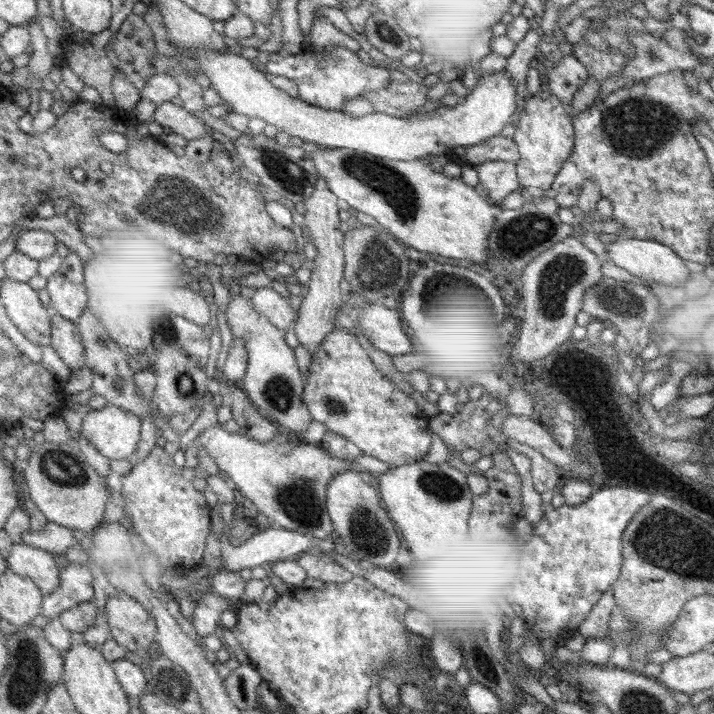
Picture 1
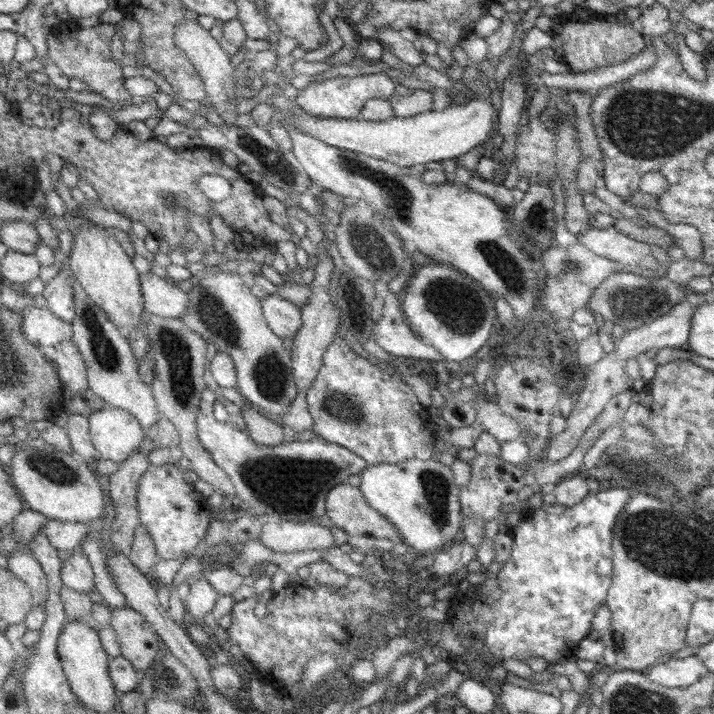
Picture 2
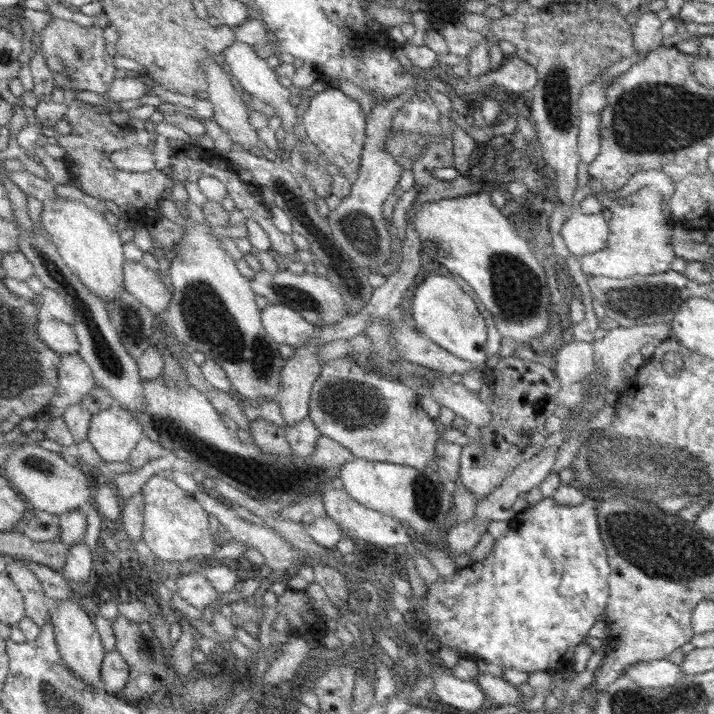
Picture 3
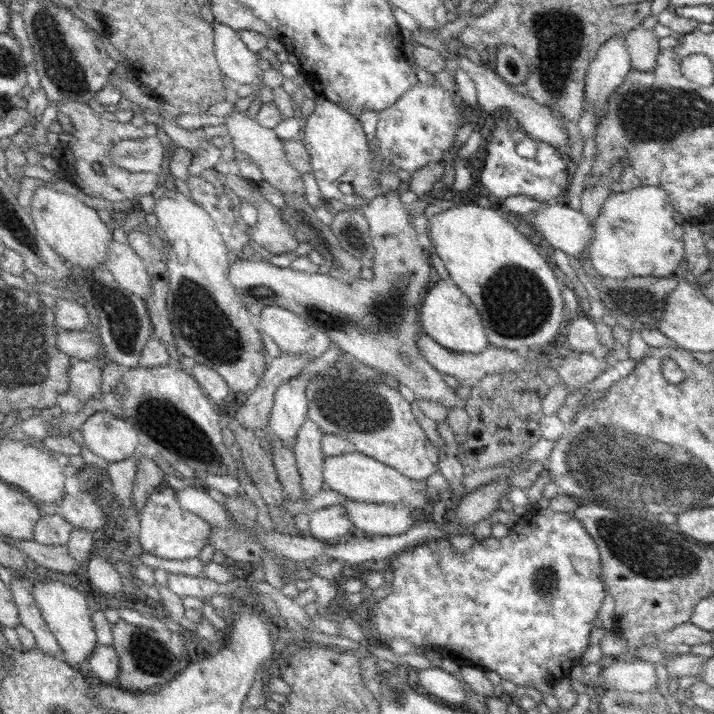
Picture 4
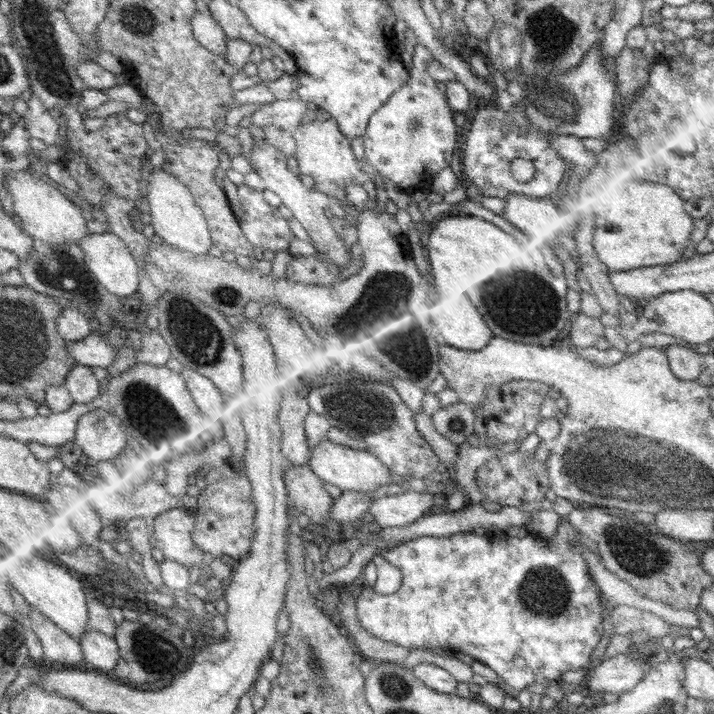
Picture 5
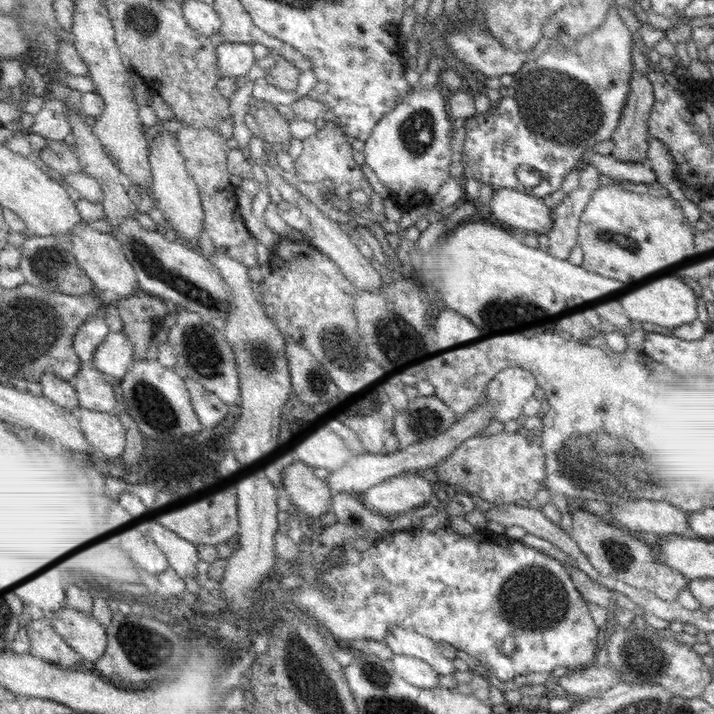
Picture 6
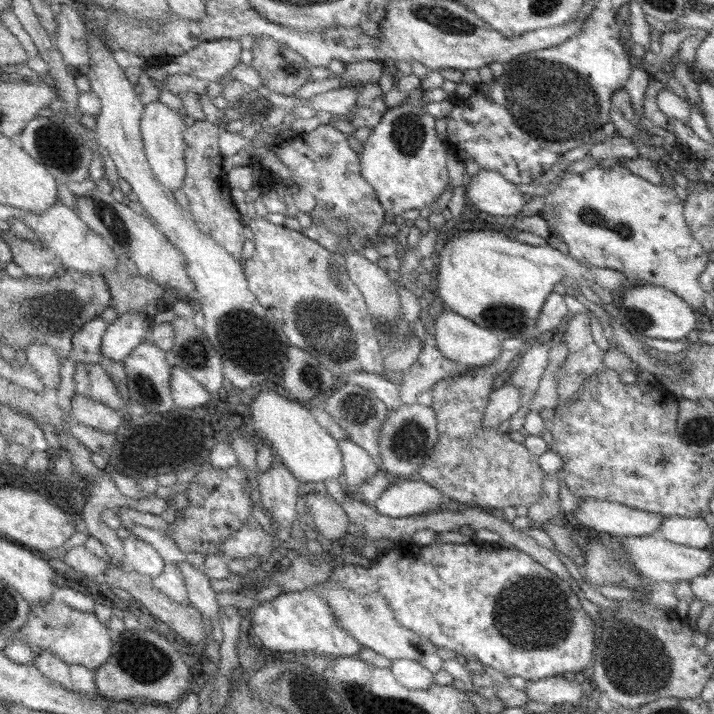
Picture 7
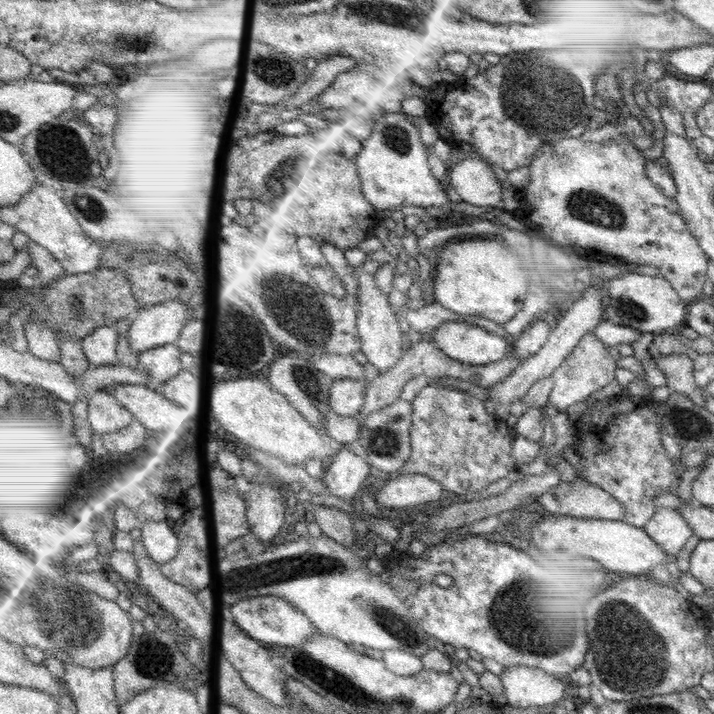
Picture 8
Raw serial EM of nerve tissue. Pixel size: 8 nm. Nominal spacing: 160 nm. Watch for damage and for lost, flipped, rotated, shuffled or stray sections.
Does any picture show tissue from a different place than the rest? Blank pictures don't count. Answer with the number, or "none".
none

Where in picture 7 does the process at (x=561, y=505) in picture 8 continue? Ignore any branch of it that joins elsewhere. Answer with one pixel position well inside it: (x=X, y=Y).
(x=600, y=516)

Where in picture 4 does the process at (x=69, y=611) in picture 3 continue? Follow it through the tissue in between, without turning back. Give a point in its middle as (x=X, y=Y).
(x=65, y=608)

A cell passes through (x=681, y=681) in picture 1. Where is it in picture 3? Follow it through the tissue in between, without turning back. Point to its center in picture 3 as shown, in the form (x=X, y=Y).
(x=658, y=674)

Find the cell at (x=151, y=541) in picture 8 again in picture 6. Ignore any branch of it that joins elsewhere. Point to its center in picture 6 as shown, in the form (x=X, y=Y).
(x=141, y=547)

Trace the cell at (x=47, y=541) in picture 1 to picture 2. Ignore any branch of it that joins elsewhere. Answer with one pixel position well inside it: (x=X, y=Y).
(x=67, y=536)

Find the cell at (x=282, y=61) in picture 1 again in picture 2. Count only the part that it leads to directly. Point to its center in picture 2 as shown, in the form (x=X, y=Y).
(x=342, y=98)

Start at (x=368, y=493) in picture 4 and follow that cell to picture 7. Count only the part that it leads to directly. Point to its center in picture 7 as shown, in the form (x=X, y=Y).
(x=292, y=432)

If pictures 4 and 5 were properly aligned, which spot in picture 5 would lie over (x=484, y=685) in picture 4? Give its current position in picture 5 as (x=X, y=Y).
(x=489, y=682)

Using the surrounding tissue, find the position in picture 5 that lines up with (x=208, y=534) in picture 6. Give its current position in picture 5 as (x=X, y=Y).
(x=221, y=548)

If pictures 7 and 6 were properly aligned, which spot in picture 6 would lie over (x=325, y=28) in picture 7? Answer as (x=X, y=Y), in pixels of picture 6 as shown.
(x=327, y=31)

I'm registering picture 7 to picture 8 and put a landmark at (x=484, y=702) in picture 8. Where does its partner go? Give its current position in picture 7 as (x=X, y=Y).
(x=486, y=708)

